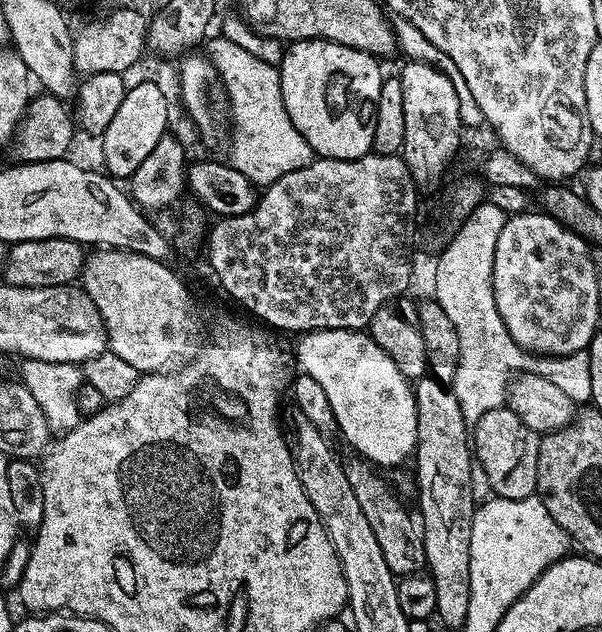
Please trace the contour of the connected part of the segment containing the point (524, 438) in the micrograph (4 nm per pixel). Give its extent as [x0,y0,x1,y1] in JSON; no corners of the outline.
[473,407,540,499]

